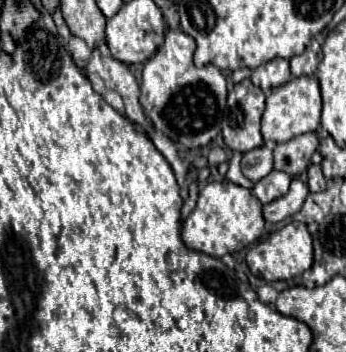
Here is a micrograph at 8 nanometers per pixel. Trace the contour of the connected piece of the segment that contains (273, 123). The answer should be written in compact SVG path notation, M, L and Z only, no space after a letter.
M302 75L294 77L286 85L280 85L278 89L272 89L272 93L266 99L266 109L262 115L262 137L264 141L290 141L296 135L304 135L310 131L316 131L320 125L320 85L314 75Z

